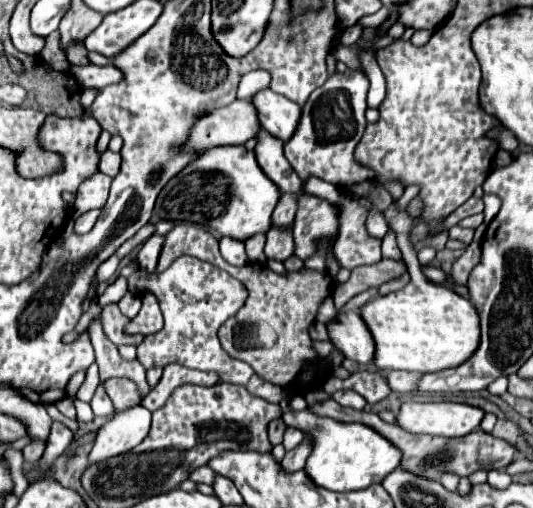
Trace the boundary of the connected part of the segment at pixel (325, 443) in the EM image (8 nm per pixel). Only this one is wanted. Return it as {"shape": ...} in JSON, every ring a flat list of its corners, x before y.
{"shape":[[311,410,285,412,281,418,287,426,313,434,313,452,307,458,305,472,321,488,329,488,335,492,363,490,371,484,383,482,383,478,397,470,397,466,401,464,401,452,397,452,397,448,393,448,389,440,385,440,383,436,379,436,379,432,365,424,347,424,331,418,319,418]]}

